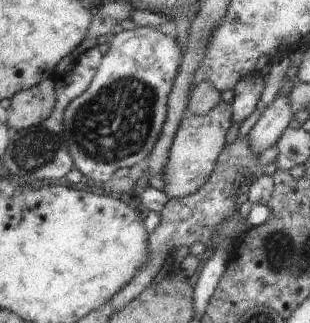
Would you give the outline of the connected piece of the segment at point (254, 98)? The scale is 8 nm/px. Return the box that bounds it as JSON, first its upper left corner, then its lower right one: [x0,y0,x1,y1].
[231,73,264,124]

